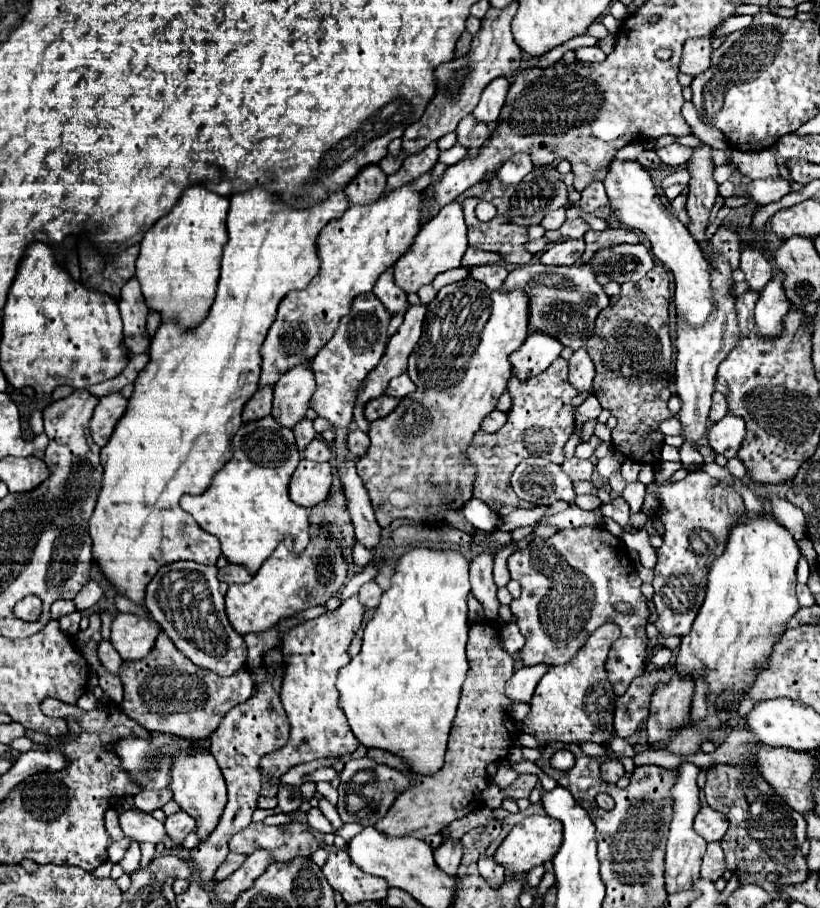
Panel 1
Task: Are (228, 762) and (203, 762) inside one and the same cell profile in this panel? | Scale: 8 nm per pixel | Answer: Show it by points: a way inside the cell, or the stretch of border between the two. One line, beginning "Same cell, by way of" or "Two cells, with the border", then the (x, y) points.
Two cells, with the border (221, 817), (228, 801), (228, 791), (221, 769), (219, 769), (217, 761), (215, 761), (215, 758), (208, 750)

